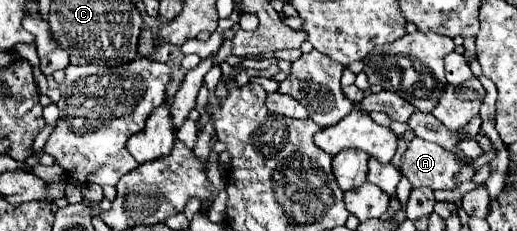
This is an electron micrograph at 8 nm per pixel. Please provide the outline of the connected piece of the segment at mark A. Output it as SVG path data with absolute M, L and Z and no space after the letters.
M413 139L401 157L401 173L413 187L455 189L457 175L465 167L453 151L423 139Z

